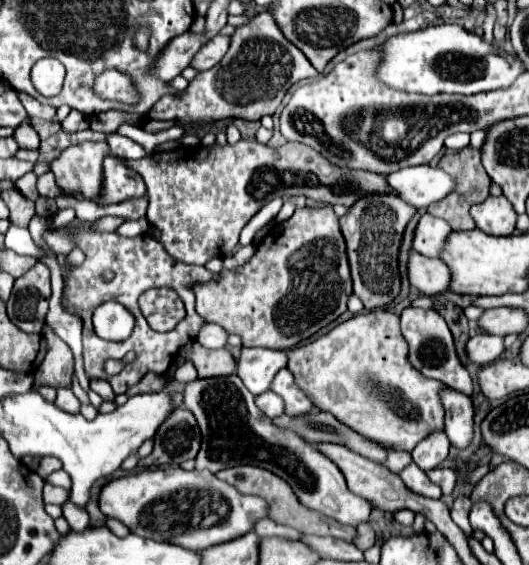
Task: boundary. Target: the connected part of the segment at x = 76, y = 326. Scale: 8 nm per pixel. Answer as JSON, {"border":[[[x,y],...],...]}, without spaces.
{"border":[[[56,255],[44,259],[44,263],[50,267],[52,271],[52,299],[50,299],[50,311],[46,317],[46,323],[52,325],[54,333],[68,343],[68,347],[72,349],[74,357],[76,357],[76,373],[78,373],[78,381],[82,385],[82,389],[90,391],[90,381],[82,371],[82,341],[80,341],[80,333],[82,333],[82,319],[74,313],[68,313],[62,307],[62,291],[64,291],[64,279],[62,279],[62,271],[56,263]]]}

